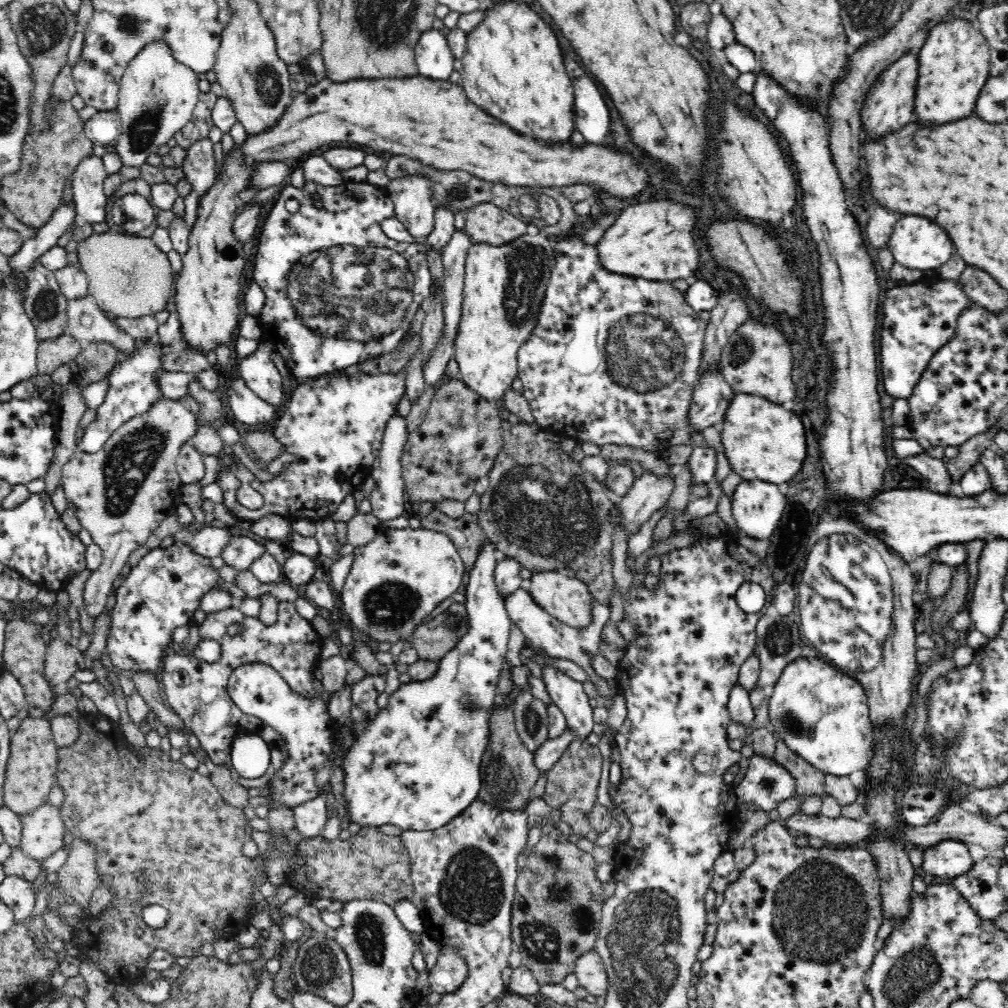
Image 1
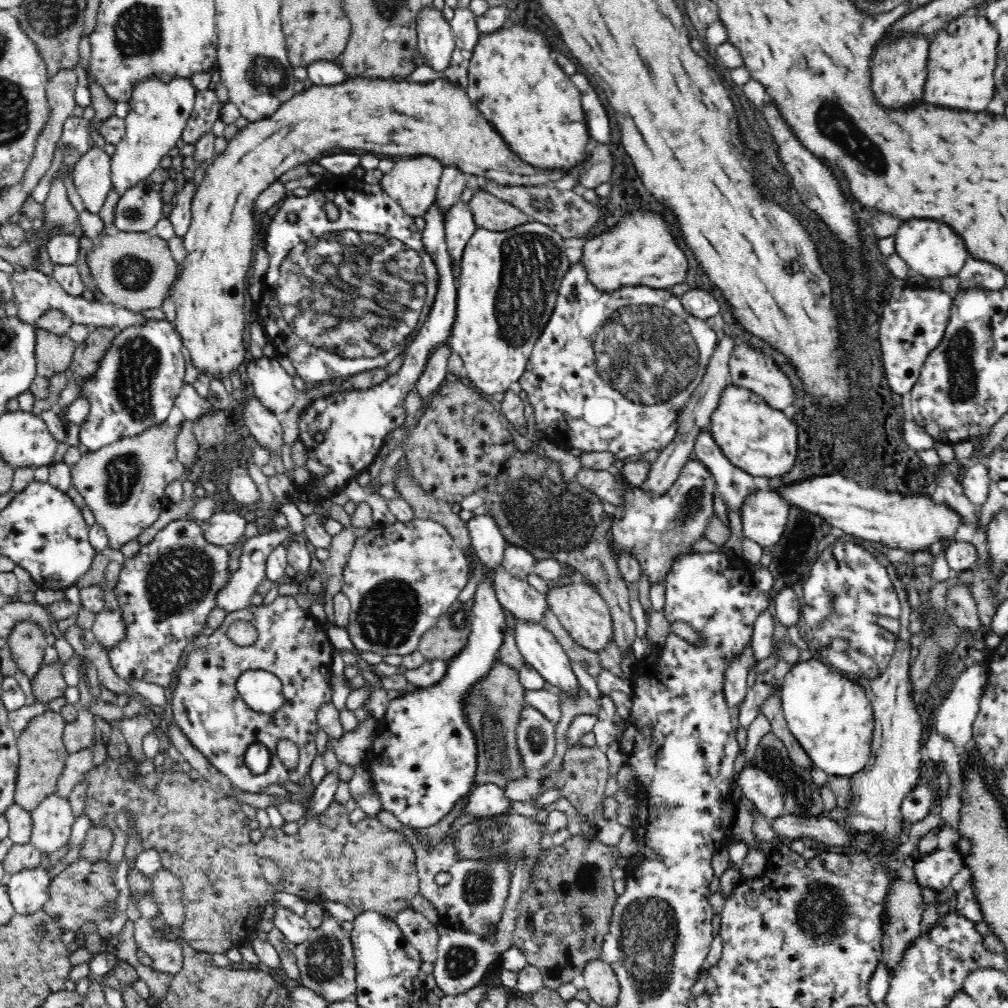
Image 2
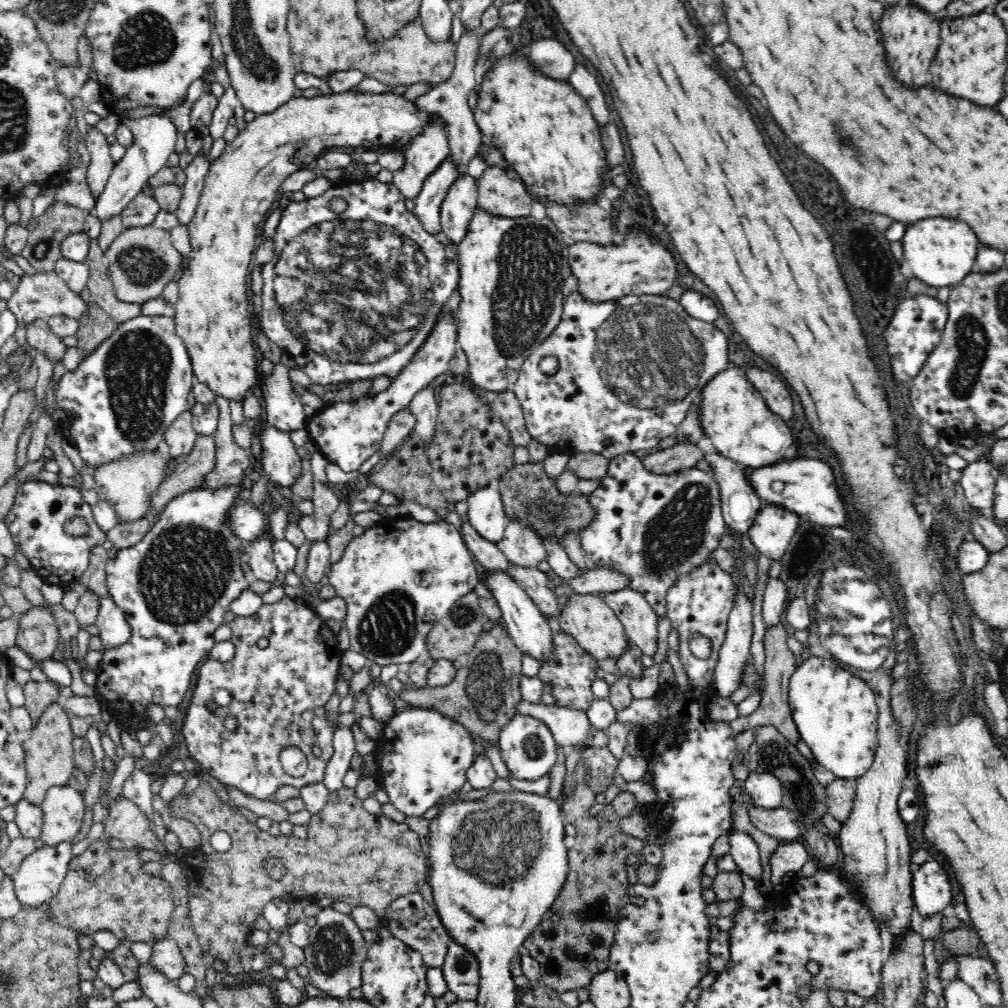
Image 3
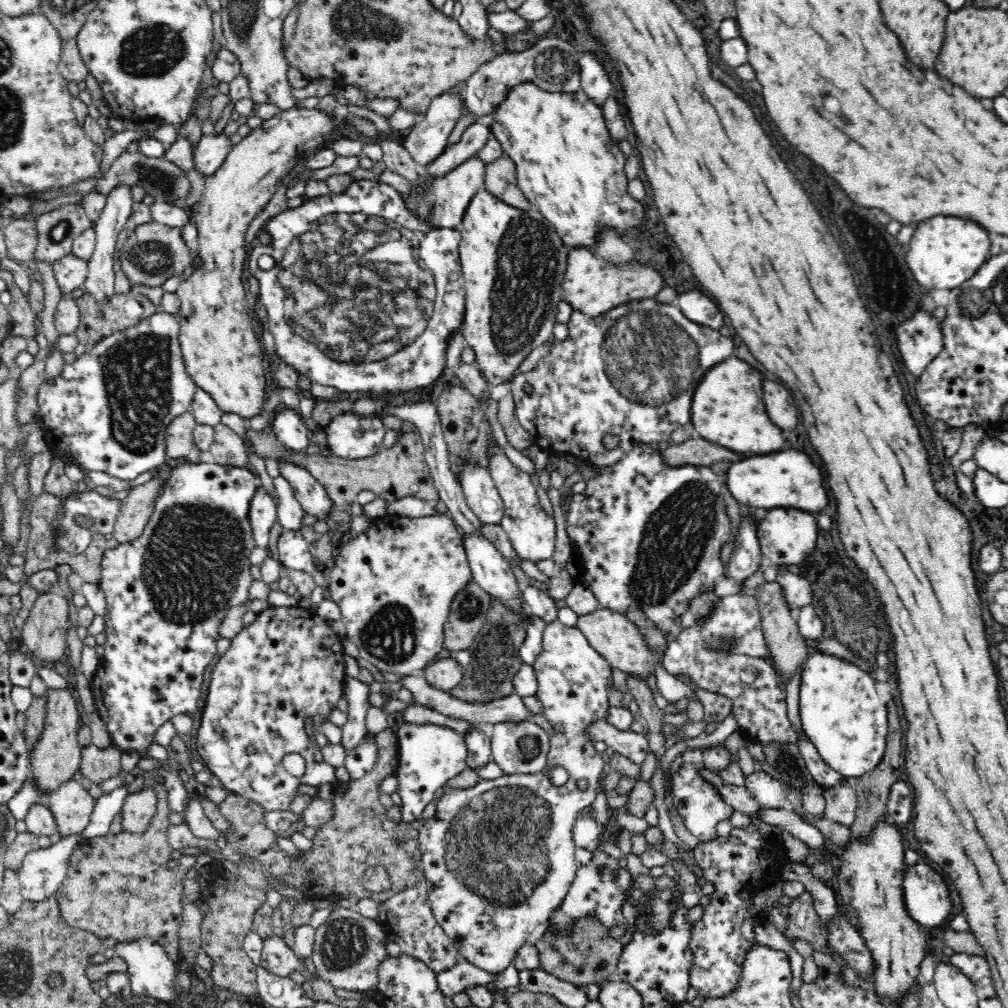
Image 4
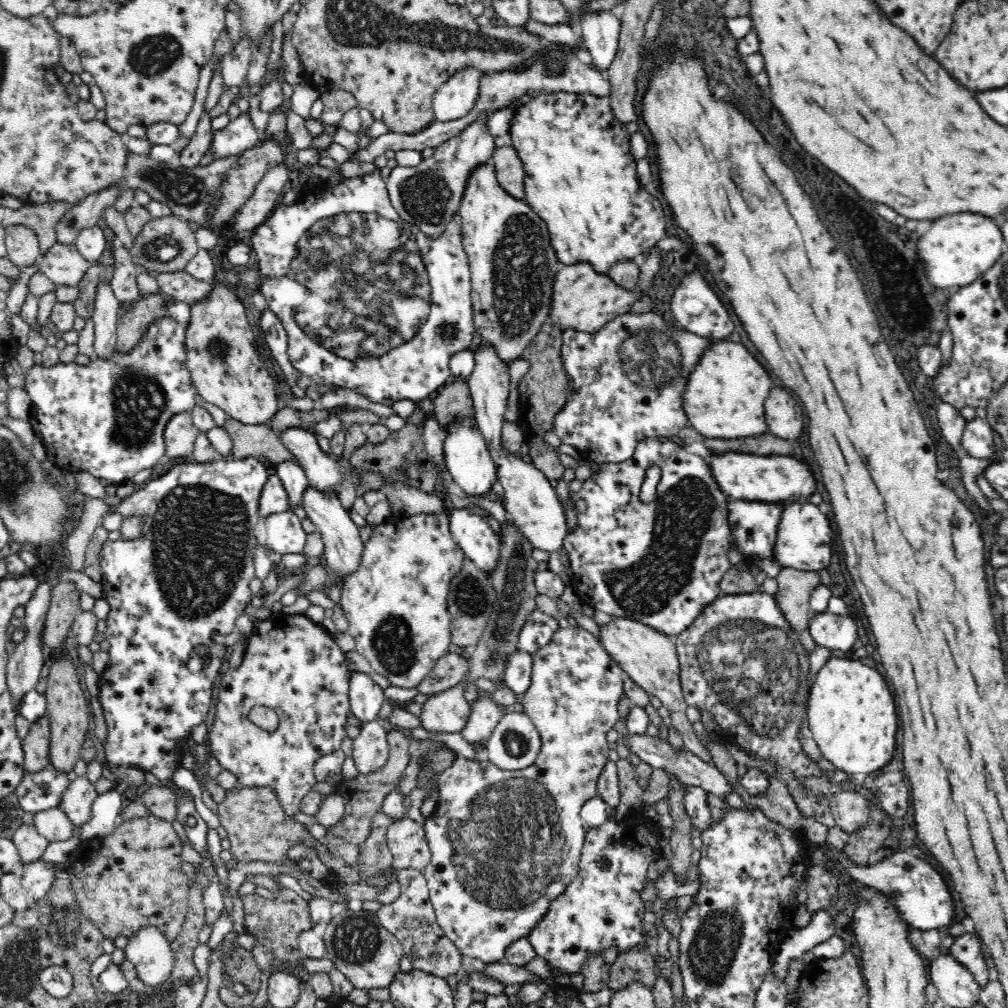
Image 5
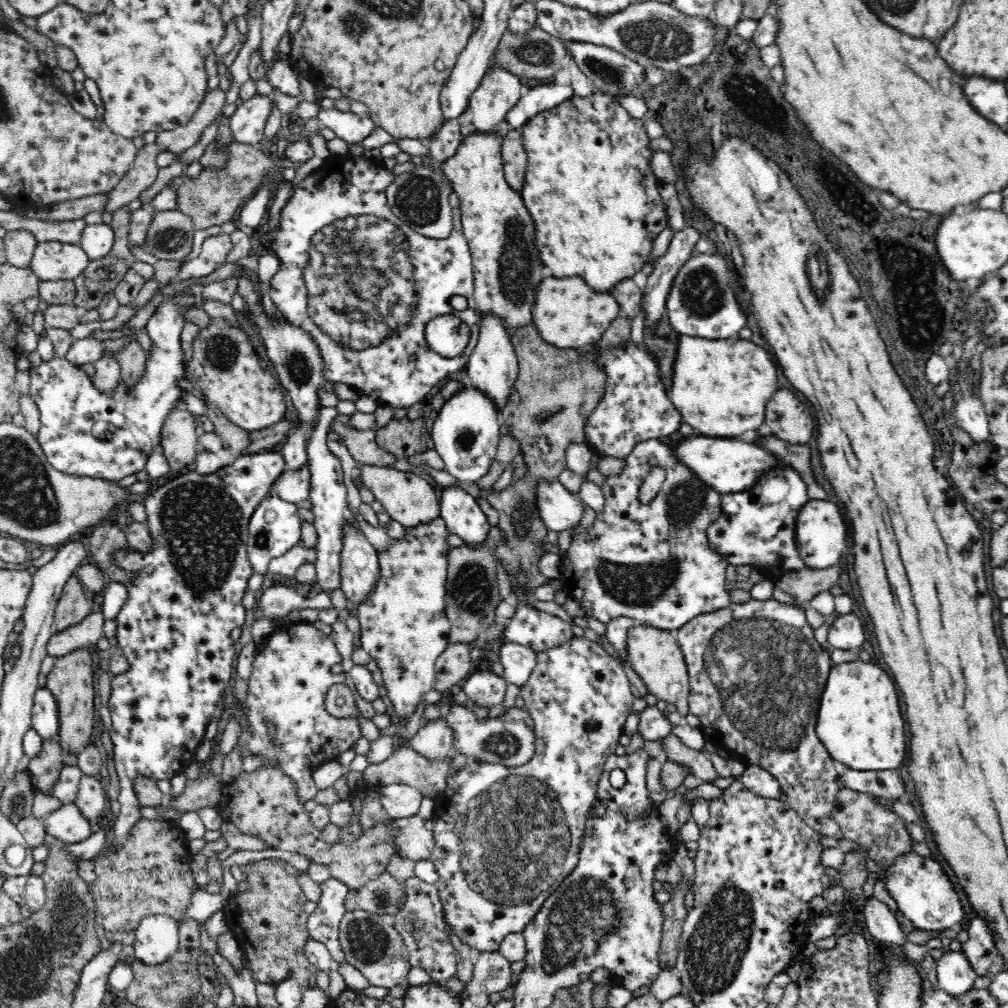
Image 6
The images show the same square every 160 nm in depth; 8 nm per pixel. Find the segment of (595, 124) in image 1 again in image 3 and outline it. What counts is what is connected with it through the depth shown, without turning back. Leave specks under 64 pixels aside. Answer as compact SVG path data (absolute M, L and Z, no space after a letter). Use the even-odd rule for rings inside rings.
M576 65L567 80L586 100L586 104L590 107L590 112L600 128L610 122L610 110L608 110L606 98L602 94L602 88L600 88L596 76L592 76L583 65Z

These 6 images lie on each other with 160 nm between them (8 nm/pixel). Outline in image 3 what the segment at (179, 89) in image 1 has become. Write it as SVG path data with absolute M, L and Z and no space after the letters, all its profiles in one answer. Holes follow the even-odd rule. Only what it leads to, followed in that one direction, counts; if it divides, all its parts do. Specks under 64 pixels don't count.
M186 96L178 98L172 106L161 108L161 112L153 113L136 119L121 119L132 131L132 144L126 147L123 157L114 161L114 166L108 177L105 189L95 200L93 213L102 220L108 220L110 216L119 216L122 210L128 206L137 194L144 191L149 178L165 167L168 157L174 153L174 146L178 138L178 129L174 125L171 112L181 107L186 101Z

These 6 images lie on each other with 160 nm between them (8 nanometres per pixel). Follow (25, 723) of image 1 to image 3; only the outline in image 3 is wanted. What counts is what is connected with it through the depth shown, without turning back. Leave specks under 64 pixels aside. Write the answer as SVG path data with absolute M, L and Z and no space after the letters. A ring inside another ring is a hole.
M62 702L52 703L44 709L42 716L35 722L30 738L24 740L25 768L28 783L26 784L24 800L29 804L40 806L49 788L68 784L75 766L73 758L73 733L69 716Z

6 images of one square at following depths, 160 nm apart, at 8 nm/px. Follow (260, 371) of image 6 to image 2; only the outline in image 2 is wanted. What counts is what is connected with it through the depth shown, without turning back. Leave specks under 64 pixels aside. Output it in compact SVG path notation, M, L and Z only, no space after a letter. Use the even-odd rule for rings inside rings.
M352 77L342 82L342 84L332 84L332 86L318 86L312 85L310 88L304 89L299 93L296 93L290 100L280 105L280 108L272 113L272 116L268 118L248 123L244 128L237 131L235 136L227 141L227 146L223 152L217 154L214 160L205 168L205 175L201 182L201 185L196 189L194 198L192 198L191 209L191 225L188 232L183 236L183 244L186 248L186 259L180 266L177 280L173 284L170 290L170 298L175 305L176 310L176 328L175 331L179 335L179 338L184 342L188 352L190 352L191 360L202 372L205 374L212 374L218 378L224 378L229 376L230 372L234 368L242 368L244 362L244 354L246 354L246 348L244 347L244 320L247 303L248 282L250 279L250 273L252 271L252 250L254 250L254 228L256 228L256 222L254 223L254 215L252 215L252 208L254 208L254 200L258 198L260 192L264 192L276 179L284 172L292 170L294 166L298 164L304 164L304 162L312 161L312 158L320 156L320 150L328 152L332 148L360 148L360 150L368 150L369 153L376 152L376 154L390 154L392 159L410 158L415 156L432 156L434 159L438 159L442 168L444 167L458 167L458 170L462 171L467 176L475 175L478 178L494 180L502 186L536 186L545 185L546 182L560 181L566 175L570 174L570 170L560 170L560 168L542 168L541 166L532 166L527 162L522 162L505 142L502 135L493 127L493 124L488 122L482 113L471 103L471 100L466 94L465 88L461 87L458 83L452 83L447 78L436 78L428 80L426 82L414 82L414 81L394 81L391 79L379 79L379 78L366 78L366 77Z

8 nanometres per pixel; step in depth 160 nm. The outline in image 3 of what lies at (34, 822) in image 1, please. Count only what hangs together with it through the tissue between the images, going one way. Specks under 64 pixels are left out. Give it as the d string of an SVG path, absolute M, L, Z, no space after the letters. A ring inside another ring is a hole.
M66 784L49 788L40 808L43 813L40 839L44 844L54 846L68 842L78 834L85 803L74 787Z

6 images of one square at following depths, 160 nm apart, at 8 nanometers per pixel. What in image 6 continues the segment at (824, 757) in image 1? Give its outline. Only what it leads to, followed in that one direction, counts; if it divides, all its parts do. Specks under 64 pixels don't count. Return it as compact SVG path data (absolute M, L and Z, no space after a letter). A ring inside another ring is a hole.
M848 661L832 665L820 696L815 732L830 757L854 771L899 770L906 758L906 732L898 692L892 678L877 664Z

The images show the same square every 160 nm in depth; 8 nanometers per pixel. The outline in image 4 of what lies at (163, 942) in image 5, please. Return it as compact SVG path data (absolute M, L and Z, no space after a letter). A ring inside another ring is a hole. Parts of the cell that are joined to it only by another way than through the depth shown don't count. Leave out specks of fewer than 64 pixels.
M141 938L134 942L117 942L114 946L115 954L121 956L129 974L128 992L149 999L161 1007L178 1004L178 993L174 987L176 963L168 957L162 945L148 939Z

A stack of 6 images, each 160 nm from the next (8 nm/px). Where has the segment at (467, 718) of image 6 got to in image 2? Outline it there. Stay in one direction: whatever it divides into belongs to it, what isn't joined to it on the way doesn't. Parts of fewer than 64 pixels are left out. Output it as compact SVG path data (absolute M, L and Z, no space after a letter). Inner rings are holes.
M525 703L520 712L516 737L528 775L536 775L554 758L556 726L531 704Z

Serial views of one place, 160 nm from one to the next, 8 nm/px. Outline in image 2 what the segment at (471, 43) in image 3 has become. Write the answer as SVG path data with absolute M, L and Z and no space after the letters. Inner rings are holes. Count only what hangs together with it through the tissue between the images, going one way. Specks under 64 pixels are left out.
M458 167L443 168L435 200L442 219L445 220L445 214L459 201L467 180L468 176L458 170Z

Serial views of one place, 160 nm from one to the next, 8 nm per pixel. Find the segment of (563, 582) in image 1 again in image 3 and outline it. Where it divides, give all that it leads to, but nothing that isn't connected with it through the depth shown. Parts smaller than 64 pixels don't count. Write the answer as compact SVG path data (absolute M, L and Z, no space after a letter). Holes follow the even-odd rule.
M570 592L568 600L560 606L559 623L561 630L572 636L576 644L596 660L617 659L628 648L628 636L621 620L598 595Z

